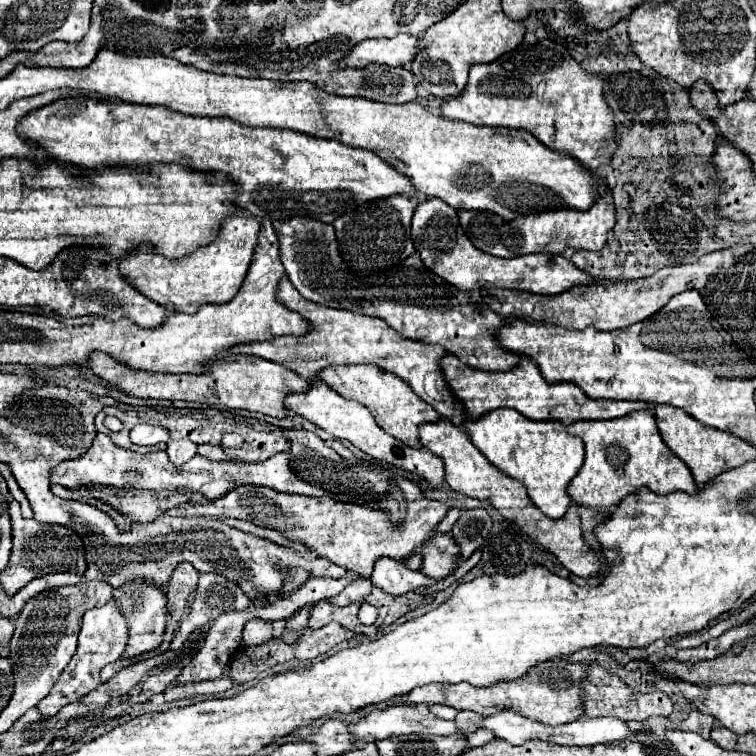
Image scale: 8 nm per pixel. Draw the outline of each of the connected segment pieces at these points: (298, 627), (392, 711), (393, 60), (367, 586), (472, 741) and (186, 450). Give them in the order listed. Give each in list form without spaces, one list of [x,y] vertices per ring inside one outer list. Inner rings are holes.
[[[308,605],[308,609],[302,609],[302,613],[294,613],[294,615],[286,621],[286,627],[288,627],[288,629],[294,629],[294,631],[301,634],[304,627],[308,625],[308,617],[310,617],[312,607],[314,607],[314,605]]]
[[[392,705],[388,709],[374,709],[358,721],[344,721],[352,731],[354,739],[374,737],[388,739],[392,735],[430,733],[430,735],[452,735],[462,733],[456,721],[444,721],[430,713],[428,705]]]
[[[408,33],[392,39],[366,39],[340,61],[340,67],[366,67],[370,63],[386,63],[390,67],[408,65],[422,53],[420,41],[420,37],[408,37]]]
[[[356,579],[346,589],[342,589],[336,597],[332,597],[332,605],[350,605],[364,603],[364,597],[372,591],[372,583],[368,579]]]
[[[478,729],[478,731],[474,731],[474,733],[470,733],[470,735],[466,737],[468,747],[480,747],[480,745],[484,745],[484,743],[490,743],[492,739],[494,739],[494,735],[492,735],[490,731],[484,731],[484,729]]]
[[[178,439],[178,441],[168,441],[168,457],[174,465],[184,465],[196,455],[198,445],[188,441],[188,439]]]

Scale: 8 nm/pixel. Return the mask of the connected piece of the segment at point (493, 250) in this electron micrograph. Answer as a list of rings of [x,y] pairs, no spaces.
[[[610,193],[600,197],[594,207],[588,211],[548,211],[540,215],[526,215],[516,217],[512,221],[504,221],[496,217],[494,213],[484,211],[458,210],[458,219],[472,241],[474,247],[478,247],[484,253],[496,255],[496,257],[518,257],[526,253],[564,253],[566,249],[586,249],[586,251],[600,251],[606,243],[606,233],[614,227],[614,205]]]

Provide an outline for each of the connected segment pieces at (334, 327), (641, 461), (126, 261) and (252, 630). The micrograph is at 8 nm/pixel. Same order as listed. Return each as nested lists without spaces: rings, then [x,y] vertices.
[[[286,277],[280,281],[278,297],[288,309],[298,311],[304,319],[308,317],[308,321],[312,323],[312,331],[302,337],[284,335],[284,337],[276,337],[270,341],[262,341],[262,343],[260,341],[244,343],[240,347],[234,347],[232,353],[256,355],[256,357],[264,357],[268,361],[278,361],[308,381],[314,381],[316,375],[324,367],[330,367],[330,365],[372,363],[372,365],[378,365],[380,369],[390,371],[390,373],[398,375],[400,379],[404,379],[418,397],[422,397],[426,403],[430,403],[436,409],[436,413],[442,419],[448,419],[450,423],[454,423],[456,427],[466,431],[464,423],[468,421],[468,411],[466,411],[464,403],[460,399],[456,399],[456,395],[452,393],[452,389],[448,387],[448,383],[444,379],[442,359],[446,357],[446,349],[442,345],[426,345],[426,343],[416,343],[412,339],[406,339],[404,335],[396,333],[392,327],[386,325],[386,321],[382,321],[378,317],[368,317],[368,315],[342,311],[342,309],[330,309],[330,307],[322,307],[318,303],[312,303],[312,301],[304,299]]]
[[[634,411],[608,421],[576,421],[568,433],[578,435],[586,447],[586,461],[568,485],[568,495],[578,505],[612,513],[626,495],[640,487],[648,487],[656,495],[668,495],[676,489],[698,493],[690,469],[664,445],[652,411]]]
[[[230,215],[222,221],[212,243],[198,247],[194,253],[180,259],[168,259],[148,245],[138,245],[136,251],[120,261],[120,273],[146,297],[170,311],[194,313],[204,303],[228,303],[240,289],[250,269],[254,249],[258,245],[260,223],[256,217]]]
[[[250,619],[248,625],[244,627],[244,643],[254,645],[254,643],[264,643],[272,639],[272,623],[260,621],[260,619]]]

